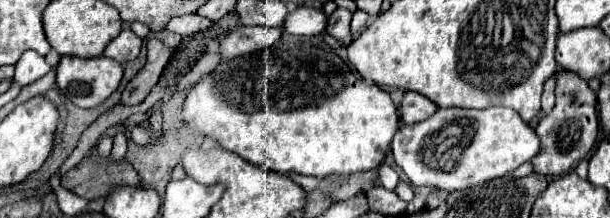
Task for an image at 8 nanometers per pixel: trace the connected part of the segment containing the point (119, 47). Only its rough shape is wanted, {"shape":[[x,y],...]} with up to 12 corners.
{"shape":[[121,31],[103,55],[127,63],[141,51],[141,39]]}

